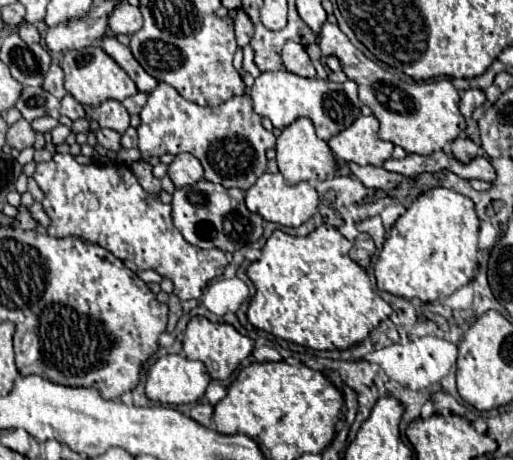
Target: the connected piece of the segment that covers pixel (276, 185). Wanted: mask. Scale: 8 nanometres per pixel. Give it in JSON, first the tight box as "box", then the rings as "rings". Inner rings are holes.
{"box":[245,172,319,228],"rings":[[[265,172],[265,174],[261,174],[259,180],[245,192],[245,202],[247,202],[247,208],[249,208],[251,212],[261,214],[265,220],[275,222],[275,224],[281,224],[281,226],[297,228],[297,226],[301,226],[303,222],[307,222],[307,220],[317,212],[319,198],[317,198],[315,188],[309,186],[307,182],[299,182],[299,184],[295,184],[295,186],[287,186],[287,184],[283,182],[283,176],[281,176],[281,174]]]}

